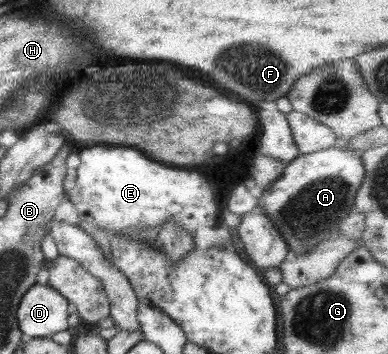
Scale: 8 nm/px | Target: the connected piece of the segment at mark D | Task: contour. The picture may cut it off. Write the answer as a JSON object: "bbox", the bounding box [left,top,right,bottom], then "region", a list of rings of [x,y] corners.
{"bbox":[16,283,70,338],"region":[[[37,283],[31,285],[17,305],[16,321],[19,332],[33,338],[49,338],[54,333],[67,330],[70,319],[66,311],[67,303],[68,301],[52,287]]]}

